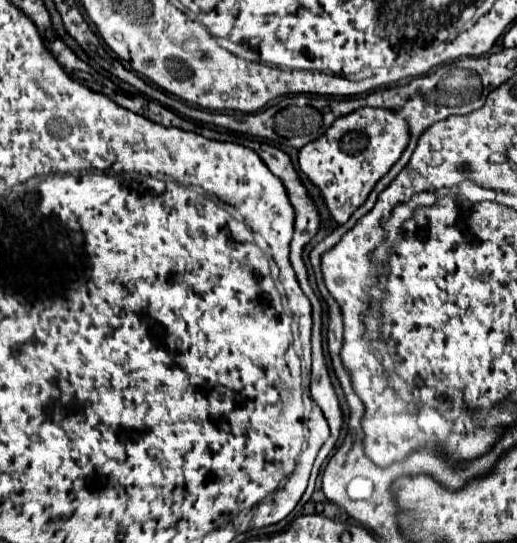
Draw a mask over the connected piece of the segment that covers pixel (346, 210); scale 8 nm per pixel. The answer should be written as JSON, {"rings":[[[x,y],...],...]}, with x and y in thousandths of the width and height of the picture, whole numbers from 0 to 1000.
{"rings":[[[692,201],[658,215],[611,260],[588,267],[576,282],[576,308],[623,355],[623,366],[650,403],[669,411],[673,400],[708,370],[720,344],[770,297],[789,267],[789,234],[781,219],[754,201]]]}

